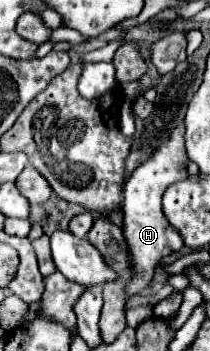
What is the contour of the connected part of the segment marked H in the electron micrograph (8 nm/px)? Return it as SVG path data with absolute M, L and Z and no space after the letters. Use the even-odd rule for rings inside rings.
M180 122L174 128L174 134L170 134L170 138L166 142L162 142L162 146L158 146L158 150L142 166L138 166L134 170L134 174L130 174L130 178L124 184L124 202L122 202L124 236L128 242L128 248L130 248L130 262L134 264L134 270L136 270L136 276L128 284L126 298L130 298L130 296L138 294L142 288L146 288L148 282L152 280L152 274L154 274L154 268L158 266L158 262L164 256L178 252L184 246L178 230L174 230L164 218L162 194L170 184L190 178L186 166L188 166L188 154L184 148L184 122Z

